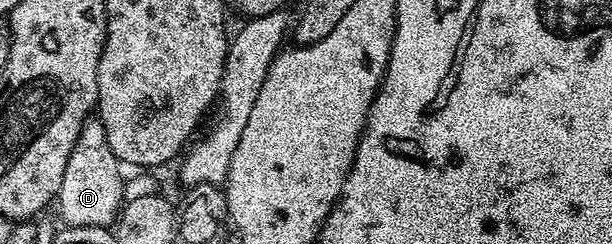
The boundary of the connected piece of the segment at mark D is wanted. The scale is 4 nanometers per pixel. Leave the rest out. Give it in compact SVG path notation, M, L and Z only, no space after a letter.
M97 119L83 122L83 130L73 143L73 151L69 155L69 163L65 163L65 179L61 179L57 206L63 216L62 224L67 227L107 227L118 218L121 206L124 204L123 177L119 174L121 162L113 155L109 147L109 139L105 139L105 127Z

